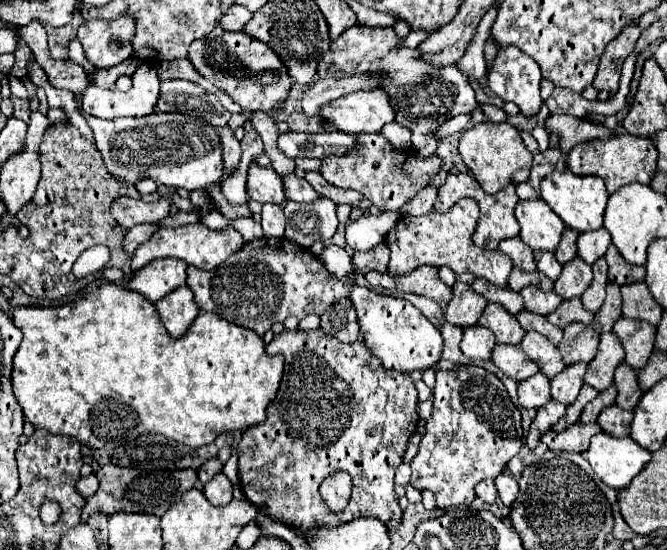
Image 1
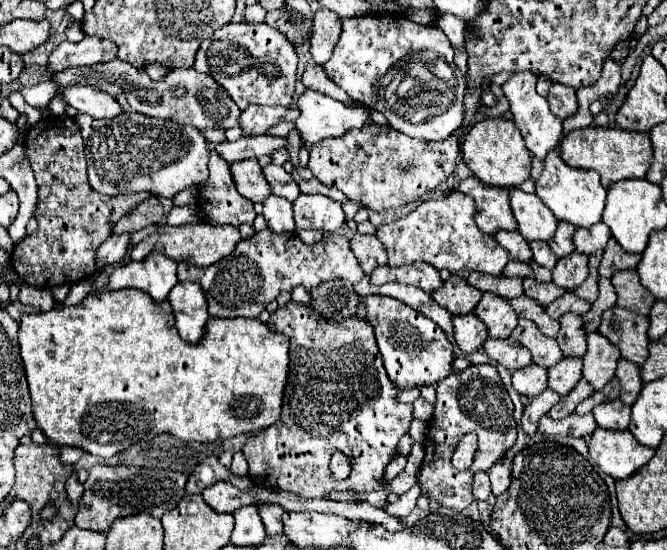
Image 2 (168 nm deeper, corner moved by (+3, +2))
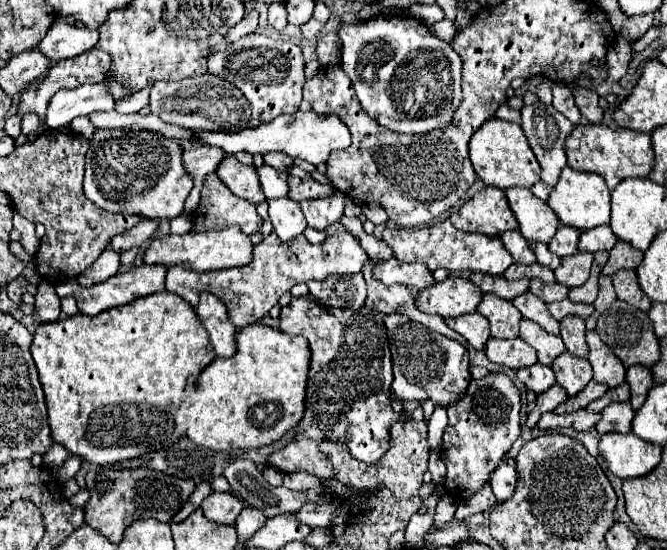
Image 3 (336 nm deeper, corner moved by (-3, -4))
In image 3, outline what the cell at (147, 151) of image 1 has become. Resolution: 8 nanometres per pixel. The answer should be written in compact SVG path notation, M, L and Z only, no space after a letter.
M95 129L85 159L85 195L111 213L173 219L193 189L193 177L183 167L183 149L177 139L153 131Z

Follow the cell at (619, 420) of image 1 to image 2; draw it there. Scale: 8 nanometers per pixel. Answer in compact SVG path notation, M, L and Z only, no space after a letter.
M619 399L605 401L593 409L597 427L603 429L627 429L631 419L631 407Z

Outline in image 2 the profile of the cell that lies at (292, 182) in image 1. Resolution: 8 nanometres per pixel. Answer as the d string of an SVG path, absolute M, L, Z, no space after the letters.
M269 163L267 167L263 167L263 175L265 175L267 183L271 185L271 191L277 197L285 197L285 199L293 201L299 195L299 187L295 185L293 177L283 167L279 167L275 163Z

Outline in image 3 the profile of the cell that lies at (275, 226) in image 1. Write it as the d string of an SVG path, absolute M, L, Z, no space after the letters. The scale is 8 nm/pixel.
M287 197L269 201L269 219L271 219L273 227L275 227L275 233L283 241L295 239L307 227L305 215L303 215L299 203L293 201L293 199L287 199Z

